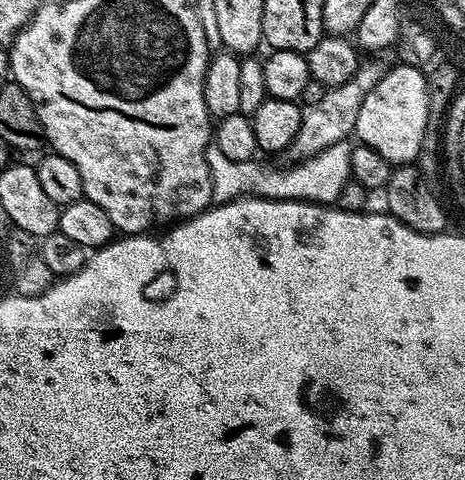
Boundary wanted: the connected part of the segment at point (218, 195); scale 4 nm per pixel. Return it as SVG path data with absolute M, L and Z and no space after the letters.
M338 143L306 160L287 163L287 168L273 168L270 164L261 164L258 158L243 164L232 162L232 158L224 158L220 149L211 146L206 150L206 161L212 178L212 201L220 205L241 196L262 196L265 200L306 200L310 204L337 205L340 190L352 179L350 149L349 143Z

